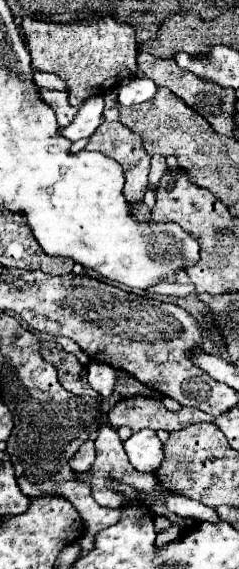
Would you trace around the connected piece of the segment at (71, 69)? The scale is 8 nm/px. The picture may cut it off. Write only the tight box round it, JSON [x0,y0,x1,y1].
[21,17,137,107]

